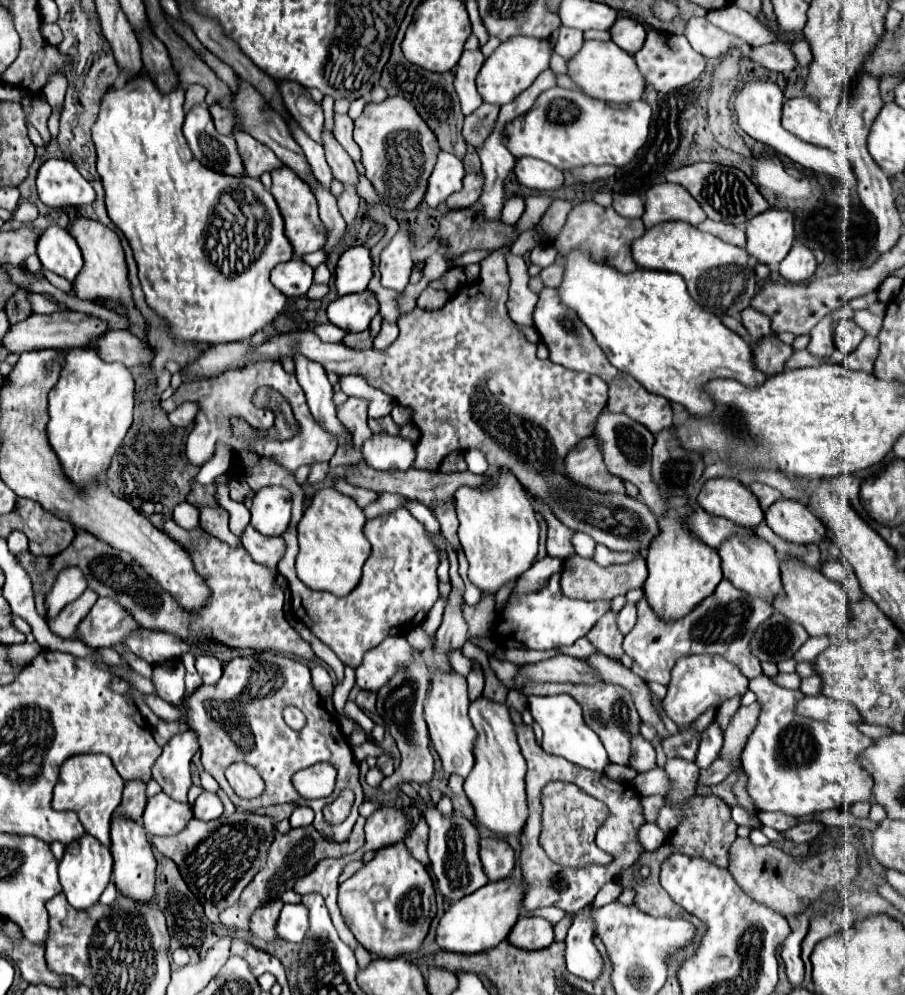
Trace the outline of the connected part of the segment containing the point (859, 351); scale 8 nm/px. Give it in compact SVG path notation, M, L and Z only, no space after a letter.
M866 335L866 337L862 339L862 343L856 347L856 351L852 351L852 353L846 357L848 369L872 373L872 371L874 371L874 361L876 361L876 357L878 357L878 347L880 347L878 337Z

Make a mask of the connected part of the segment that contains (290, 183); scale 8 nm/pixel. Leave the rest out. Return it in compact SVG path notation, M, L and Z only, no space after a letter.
M282 167L278 171L272 171L272 195L280 207L280 213L284 217L284 225L286 225L286 237L292 243L294 255L302 257L306 253L312 251L320 251L326 243L326 229L318 217L318 203L314 193L310 191L310 187L288 167Z

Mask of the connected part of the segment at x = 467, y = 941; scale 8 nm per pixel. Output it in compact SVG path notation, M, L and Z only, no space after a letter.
M512 877L480 887L480 891L450 905L450 909L438 923L436 943L444 951L464 955L476 955L496 947L500 941L508 937L510 929L514 927L522 909L522 895L524 895L524 883L518 883Z

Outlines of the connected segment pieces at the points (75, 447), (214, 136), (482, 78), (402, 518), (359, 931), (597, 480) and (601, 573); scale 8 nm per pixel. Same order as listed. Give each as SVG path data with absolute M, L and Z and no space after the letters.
M70 349L66 355L66 365L60 371L58 383L50 391L50 421L46 427L48 441L60 459L64 475L82 491L90 489L110 467L112 455L120 449L126 431L132 425L134 409L134 379L122 363L104 363L92 349Z
M206 105L194 107L184 121L184 137L194 153L194 157L212 171L224 175L246 175L236 141L232 135L220 135L214 129L212 117Z
M512 37L500 43L498 49L482 65L480 75L476 77L478 93L482 95L484 103L506 105L514 97L518 97L524 89L528 89L536 81L536 77L550 67L550 57L552 57L552 45L548 39Z
M398 509L390 515L370 519L364 531L372 545L372 553L364 565L358 587L346 597L312 591L296 577L296 527L290 527L282 537L286 553L278 565L278 573L286 577L292 591L292 611L300 617L298 621L302 621L324 645L328 645L344 665L354 669L362 663L362 657L386 637L406 635L412 627L420 625L438 599L438 551L424 531L424 525L416 521L408 509Z
M402 841L378 849L370 863L366 863L360 871L356 871L348 881L344 881L340 885L340 893L338 893L340 911L344 915L346 925L358 939L358 943L364 945L370 953L374 953L378 957L386 957L386 959L392 959L398 953L416 951L422 945L424 937L428 935L430 921L434 917L432 901L434 901L432 877L430 877L428 869L412 857L412 853L408 851L408 847Z
M594 437L582 439L566 455L564 473L572 479L572 483L600 493L626 493L624 481L606 469Z
M636 553L636 559L626 563L626 565L612 565L612 567L598 567L594 565L594 559L584 559L580 555L570 557L564 561L564 571L562 571L562 593L572 599L614 599L616 595L626 595L628 589L632 587L642 587L644 579L648 577L648 567L646 567L646 557L642 553Z

